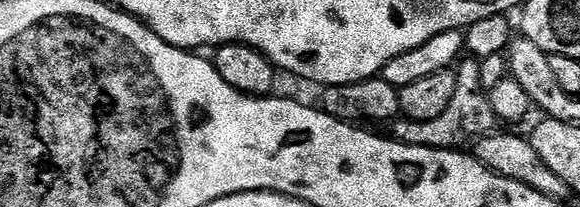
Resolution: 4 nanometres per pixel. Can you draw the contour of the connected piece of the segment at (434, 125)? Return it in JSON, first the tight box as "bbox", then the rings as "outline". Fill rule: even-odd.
{"bbox":[389,56,500,150],"outline":[[[467,56],[458,63],[455,75],[457,88],[453,91],[453,100],[449,100],[449,108],[437,116],[437,120],[417,120],[410,122],[407,118],[400,117],[390,123],[389,134],[397,142],[404,142],[410,146],[433,148],[434,150],[454,150],[463,148],[466,144],[474,143],[477,138],[484,138],[487,134],[496,133],[500,120],[493,112],[487,99],[487,91],[481,88],[480,59]]]}

